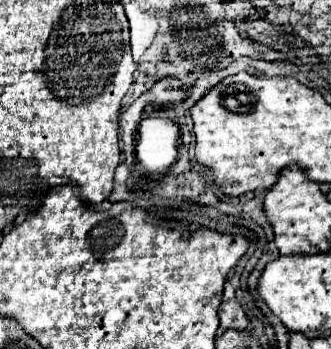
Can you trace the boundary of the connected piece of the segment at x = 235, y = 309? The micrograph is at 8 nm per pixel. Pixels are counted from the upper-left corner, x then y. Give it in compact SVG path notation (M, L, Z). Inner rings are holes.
M225 300L225 302L221 302L219 318L221 318L221 326L223 328L245 330L247 324L249 324L247 314L243 312L243 308L241 308L241 304L237 300Z

